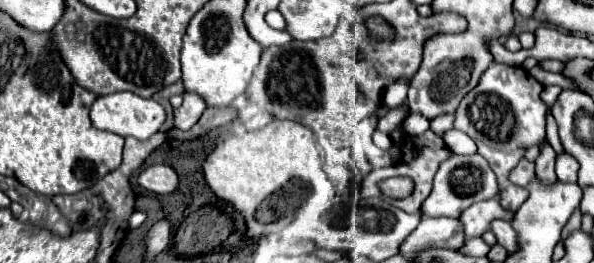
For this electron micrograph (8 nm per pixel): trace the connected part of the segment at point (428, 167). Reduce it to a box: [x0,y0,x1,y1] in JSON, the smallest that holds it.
[367,131,451,213]

